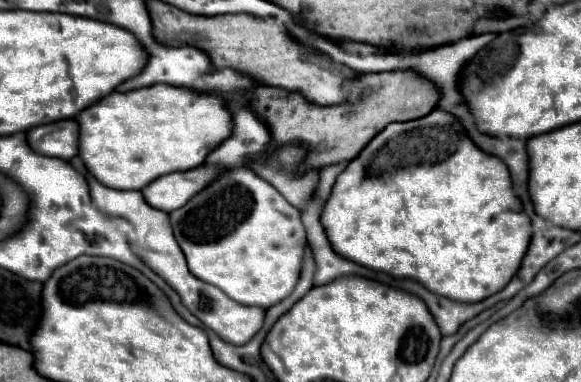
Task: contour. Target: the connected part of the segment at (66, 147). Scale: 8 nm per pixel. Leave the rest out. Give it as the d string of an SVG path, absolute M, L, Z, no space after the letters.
M75 119L55 121L27 131L33 151L59 159L73 159L79 153L79 123Z

